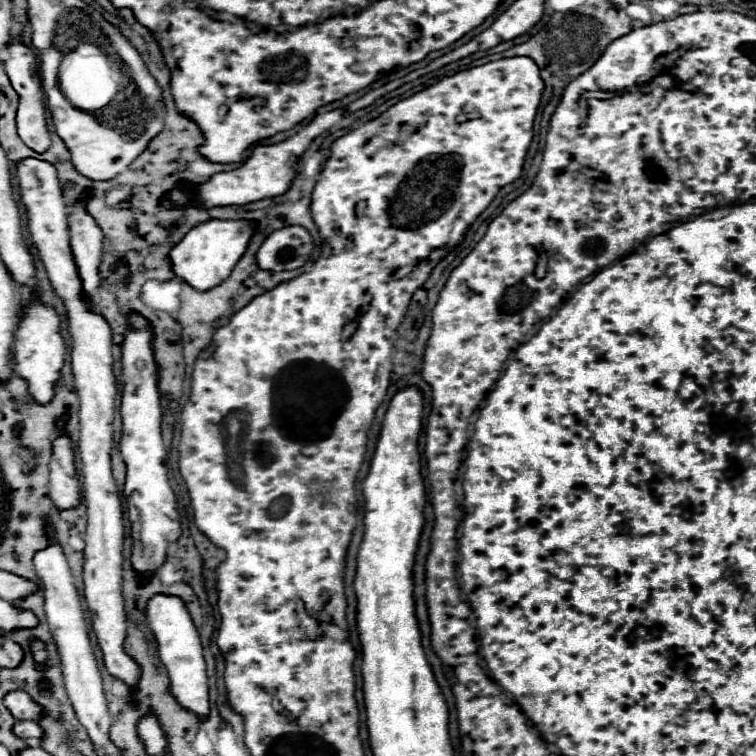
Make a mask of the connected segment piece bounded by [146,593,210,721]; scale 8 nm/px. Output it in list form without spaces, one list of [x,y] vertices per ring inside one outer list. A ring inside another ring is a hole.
[[[156,593],[146,605],[148,625],[158,641],[160,661],[164,663],[168,677],[170,677],[170,693],[176,703],[198,717],[198,721],[206,721],[210,715],[210,701],[208,701],[208,675],[206,663],[202,657],[202,643],[198,637],[198,629],[194,627],[188,609],[184,607],[182,599],[176,595]]]

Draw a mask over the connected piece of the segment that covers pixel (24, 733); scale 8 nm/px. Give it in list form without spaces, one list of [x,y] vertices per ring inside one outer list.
[[[18,721],[12,731],[18,737],[22,737],[22,739],[36,739],[36,741],[40,741],[44,737],[44,731],[42,731],[42,727],[36,721]]]

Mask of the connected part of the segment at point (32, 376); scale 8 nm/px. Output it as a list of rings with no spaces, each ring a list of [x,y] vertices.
[[[32,303],[26,315],[18,321],[14,331],[14,351],[16,351],[16,371],[30,385],[30,395],[38,403],[48,403],[54,395],[54,383],[60,379],[60,369],[64,365],[64,339],[60,337],[60,317],[56,311],[42,303]]]

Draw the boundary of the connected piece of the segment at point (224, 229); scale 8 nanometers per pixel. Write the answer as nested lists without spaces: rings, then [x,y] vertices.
[[[210,219],[196,227],[192,227],[184,239],[170,251],[172,257],[172,271],[198,291],[206,291],[208,287],[214,287],[216,283],[222,283],[232,267],[238,263],[240,255],[244,255],[252,235],[254,235],[256,223],[238,219],[238,221],[224,221],[224,219]]]

